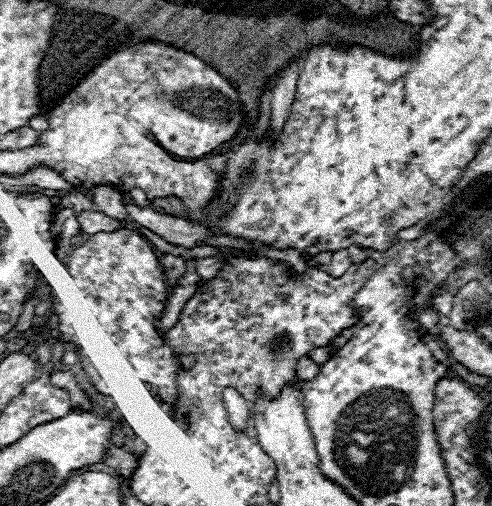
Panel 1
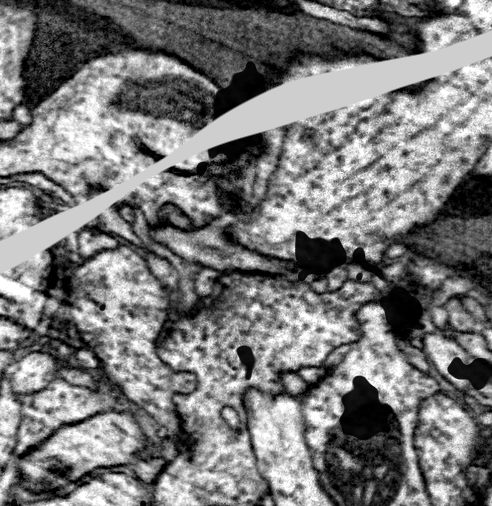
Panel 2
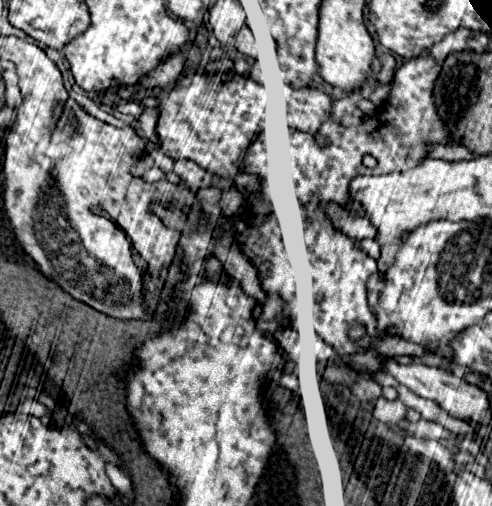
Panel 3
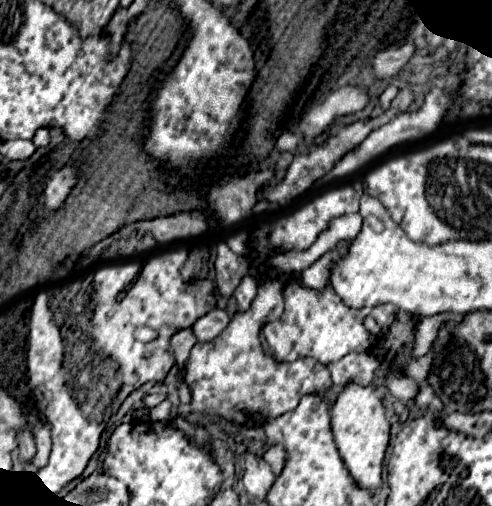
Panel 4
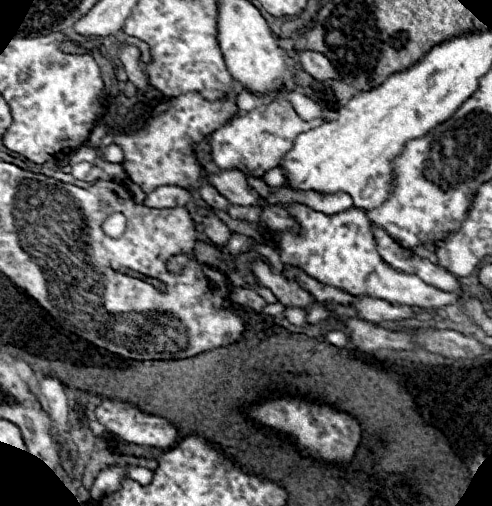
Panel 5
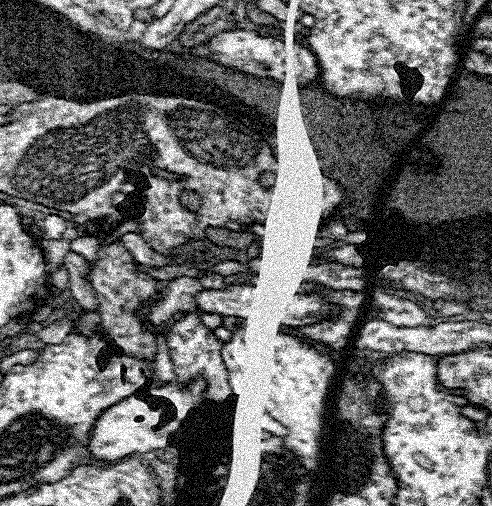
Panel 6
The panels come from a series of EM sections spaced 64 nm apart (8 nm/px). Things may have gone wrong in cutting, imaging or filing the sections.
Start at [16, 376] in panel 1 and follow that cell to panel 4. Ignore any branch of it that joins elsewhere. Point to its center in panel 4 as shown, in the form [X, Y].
[258, 478]

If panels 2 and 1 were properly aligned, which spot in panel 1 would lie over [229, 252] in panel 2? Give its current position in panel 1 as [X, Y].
[234, 239]

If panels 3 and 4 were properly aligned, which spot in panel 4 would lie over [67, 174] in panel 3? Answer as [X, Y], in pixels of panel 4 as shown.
[90, 339]

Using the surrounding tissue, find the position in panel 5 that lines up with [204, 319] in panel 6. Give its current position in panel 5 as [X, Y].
[241, 174]

